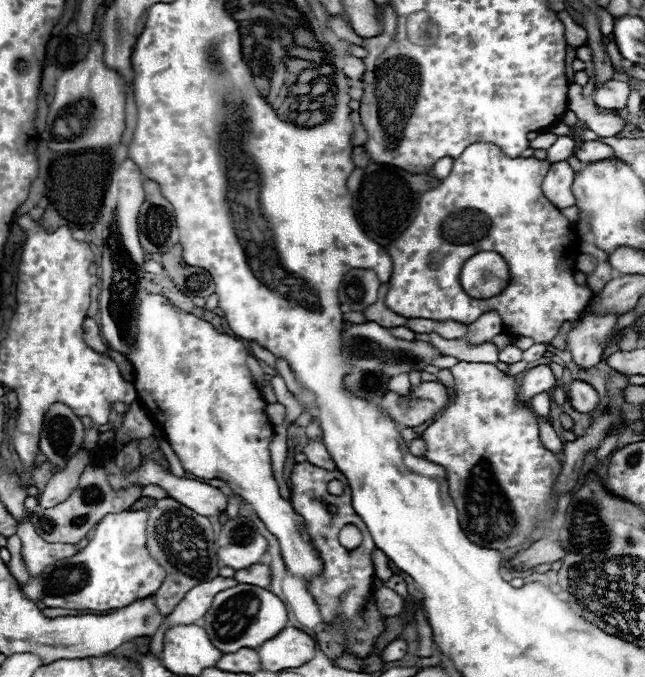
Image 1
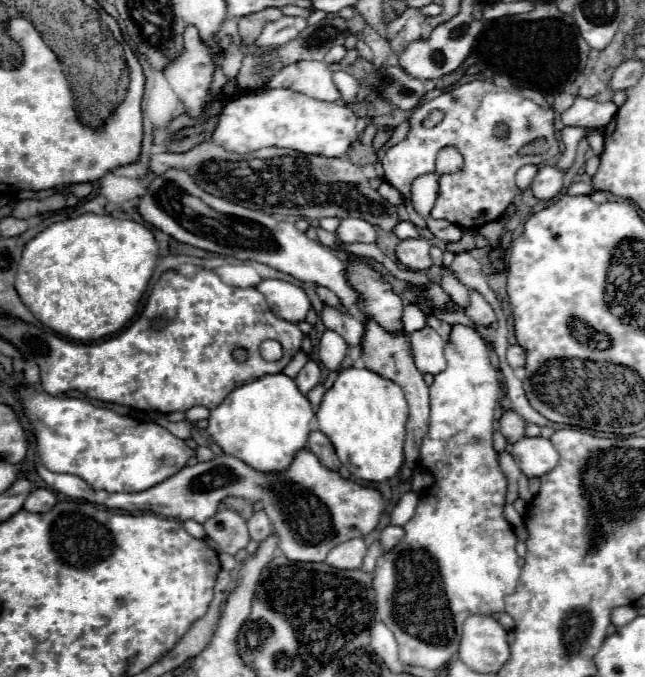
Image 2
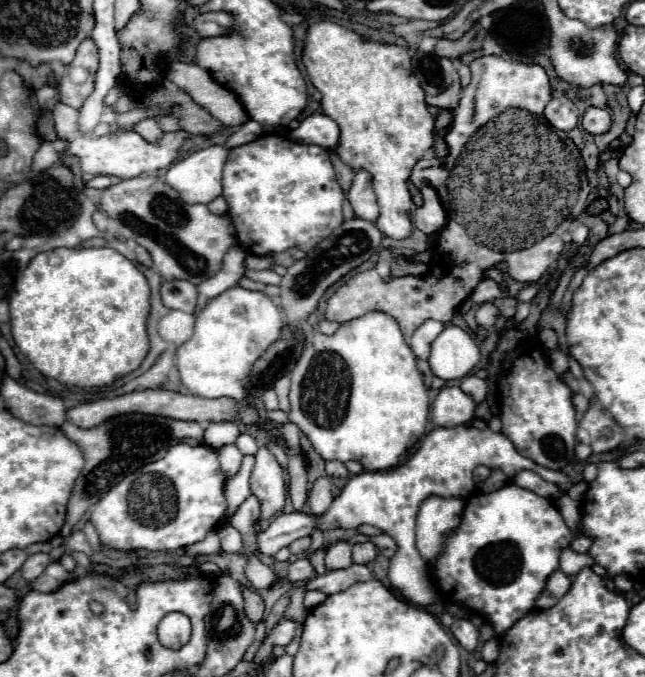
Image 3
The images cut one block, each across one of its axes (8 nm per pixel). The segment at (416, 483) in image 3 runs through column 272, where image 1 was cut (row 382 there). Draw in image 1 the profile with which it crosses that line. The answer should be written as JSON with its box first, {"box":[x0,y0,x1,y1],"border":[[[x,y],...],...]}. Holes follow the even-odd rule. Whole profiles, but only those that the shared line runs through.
{"box":[518,364,556,404],"border":[[[540,364],[540,366],[534,366],[530,368],[522,382],[520,382],[520,388],[518,388],[518,402],[520,404],[526,404],[526,400],[530,400],[534,394],[540,394],[540,392],[546,392],[550,388],[554,388],[556,380],[554,380],[554,374],[550,370],[550,366],[546,364]]]}

